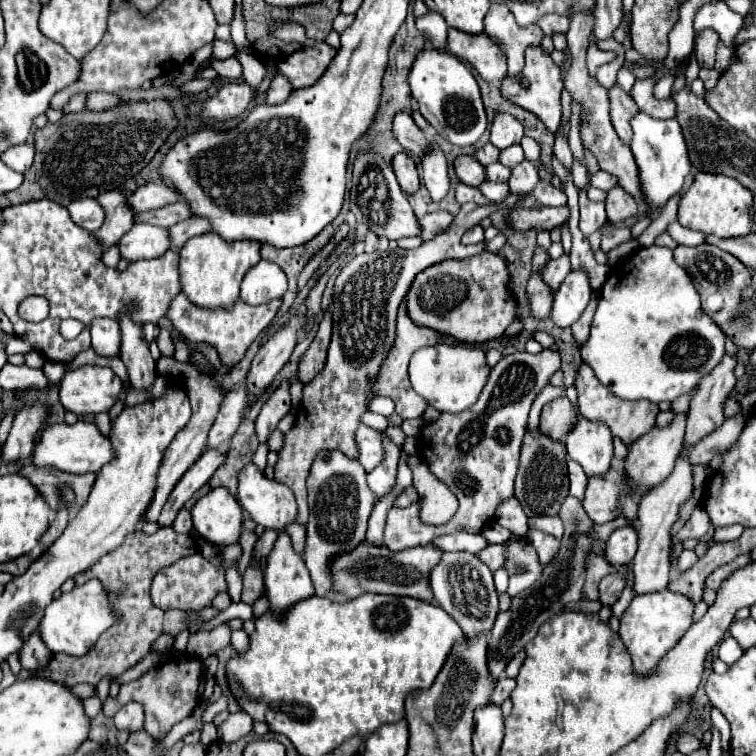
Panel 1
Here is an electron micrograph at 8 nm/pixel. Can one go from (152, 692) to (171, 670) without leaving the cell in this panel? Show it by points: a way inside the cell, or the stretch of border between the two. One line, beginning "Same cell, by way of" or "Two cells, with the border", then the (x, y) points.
Same cell, by way of (159, 680)

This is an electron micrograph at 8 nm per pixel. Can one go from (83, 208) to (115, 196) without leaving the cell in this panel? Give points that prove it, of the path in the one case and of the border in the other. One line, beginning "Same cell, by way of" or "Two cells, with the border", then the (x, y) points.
Two cells, with the border (92, 232), (97, 231), (101, 226), (103, 226), (105, 217), (104, 210), (102, 209), (102, 206), (96, 201), (96, 198)

